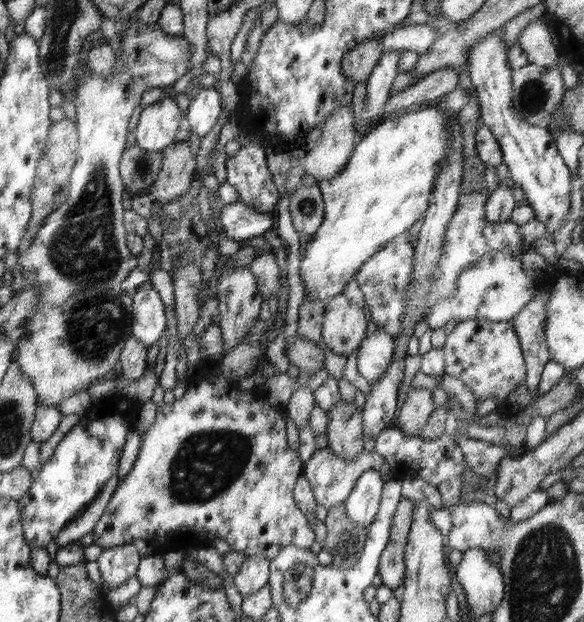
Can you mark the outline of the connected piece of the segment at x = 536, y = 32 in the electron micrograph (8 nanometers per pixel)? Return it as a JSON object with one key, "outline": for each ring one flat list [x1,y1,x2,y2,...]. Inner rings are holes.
{"outline":[[542,17,528,23,518,38,520,47,527,53,530,65,554,66,559,65,561,53,559,46,554,45,550,31]]}

